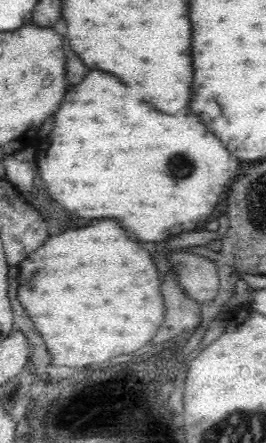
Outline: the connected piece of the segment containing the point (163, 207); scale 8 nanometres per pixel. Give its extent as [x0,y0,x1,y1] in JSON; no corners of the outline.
[36,71,239,241]

